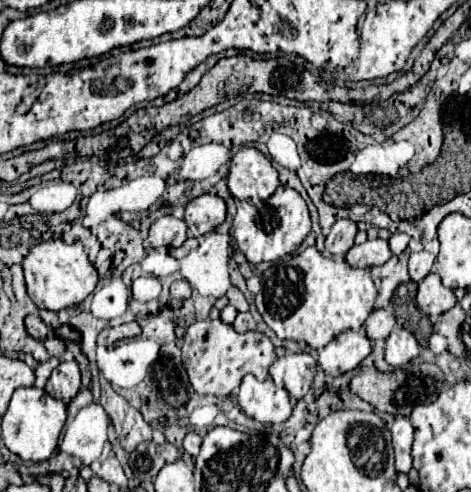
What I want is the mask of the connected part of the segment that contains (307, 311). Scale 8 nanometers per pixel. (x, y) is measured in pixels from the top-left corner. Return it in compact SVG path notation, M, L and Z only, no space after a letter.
M306 248L296 256L282 258L274 262L262 274L262 292L256 294L256 306L264 322L276 332L282 340L304 340L310 348L322 350L334 336L344 330L360 330L368 314L374 310L376 288L370 278L368 268L352 268L344 260L330 260L322 256L316 248Z

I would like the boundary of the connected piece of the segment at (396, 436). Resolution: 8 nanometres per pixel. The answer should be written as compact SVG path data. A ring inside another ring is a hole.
M398 416L392 424L392 446L396 454L396 470L408 474L412 468L412 438L414 438L414 428L408 416Z

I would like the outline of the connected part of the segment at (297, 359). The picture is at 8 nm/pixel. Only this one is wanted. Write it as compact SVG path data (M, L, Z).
M298 352L278 358L270 370L270 376L276 382L282 382L290 396L302 398L312 386L314 372L316 372L316 360L306 352Z

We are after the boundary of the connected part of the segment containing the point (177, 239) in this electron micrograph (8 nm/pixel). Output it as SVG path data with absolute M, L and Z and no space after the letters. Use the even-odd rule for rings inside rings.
M162 216L150 226L148 242L152 248L178 248L186 240L186 222L174 216Z

